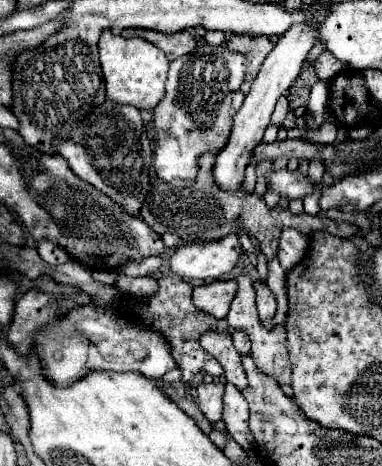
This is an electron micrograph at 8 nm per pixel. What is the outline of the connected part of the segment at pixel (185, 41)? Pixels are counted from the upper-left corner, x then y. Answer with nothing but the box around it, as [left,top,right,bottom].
[122,29,196,61]

